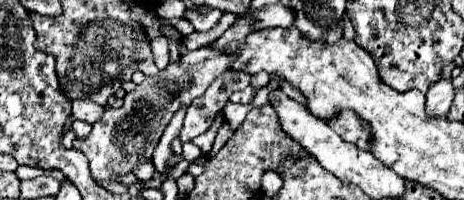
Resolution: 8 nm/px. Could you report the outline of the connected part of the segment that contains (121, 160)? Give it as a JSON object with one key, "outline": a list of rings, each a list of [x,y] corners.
{"outline":[[[238,19],[212,47],[202,47],[198,51],[190,51],[180,55],[180,61],[170,63],[166,69],[162,69],[158,75],[154,77],[146,77],[146,81],[142,81],[140,85],[136,85],[134,91],[130,91],[130,103],[124,103],[120,109],[108,109],[94,125],[88,137],[84,139],[74,139],[74,149],[82,151],[88,161],[90,161],[90,173],[94,181],[110,181],[110,175],[126,175],[132,171],[132,167],[140,161],[140,159],[150,159],[166,125],[170,123],[172,115],[184,107],[190,105],[192,99],[204,95],[204,91],[210,87],[210,83],[222,75],[228,69],[228,59],[224,59],[224,55],[220,55],[220,47],[226,47],[232,39],[244,39],[244,35],[248,35],[248,31],[252,31],[252,27],[248,25],[248,19]]]}

